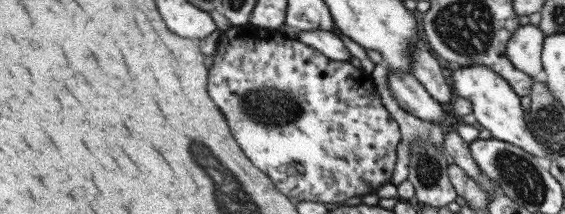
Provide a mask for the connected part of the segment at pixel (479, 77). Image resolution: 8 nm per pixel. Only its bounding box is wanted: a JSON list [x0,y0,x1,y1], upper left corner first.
[446,67,549,159]

